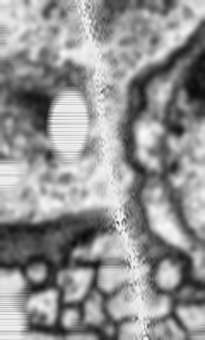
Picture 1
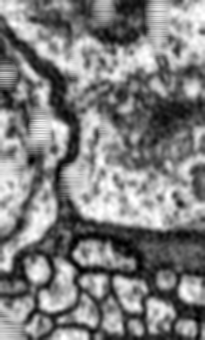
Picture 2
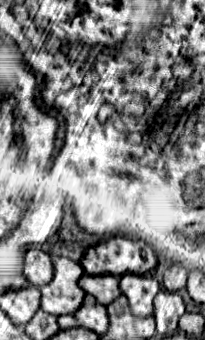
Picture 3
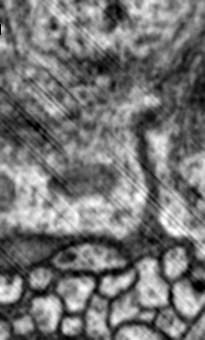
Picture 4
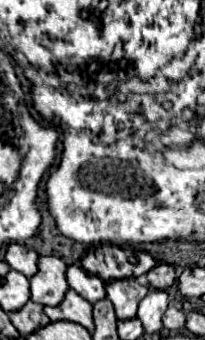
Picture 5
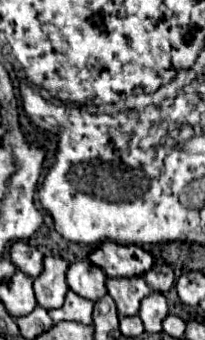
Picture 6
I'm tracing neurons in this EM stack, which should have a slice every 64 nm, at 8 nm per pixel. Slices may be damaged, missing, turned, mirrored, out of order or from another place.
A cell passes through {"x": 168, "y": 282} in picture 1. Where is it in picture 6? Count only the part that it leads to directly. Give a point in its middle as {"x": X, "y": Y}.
{"x": 27, "y": 259}

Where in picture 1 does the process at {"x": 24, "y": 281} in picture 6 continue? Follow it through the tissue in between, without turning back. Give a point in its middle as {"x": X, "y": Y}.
{"x": 194, "y": 317}

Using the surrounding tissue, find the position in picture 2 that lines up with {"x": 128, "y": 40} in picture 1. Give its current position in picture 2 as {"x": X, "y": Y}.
{"x": 74, "y": 32}

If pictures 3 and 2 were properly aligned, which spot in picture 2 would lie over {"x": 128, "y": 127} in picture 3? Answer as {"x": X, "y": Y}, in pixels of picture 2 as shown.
{"x": 144, "y": 131}

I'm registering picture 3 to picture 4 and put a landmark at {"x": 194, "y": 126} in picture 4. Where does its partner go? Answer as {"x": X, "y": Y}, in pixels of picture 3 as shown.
{"x": 1, "y": 123}

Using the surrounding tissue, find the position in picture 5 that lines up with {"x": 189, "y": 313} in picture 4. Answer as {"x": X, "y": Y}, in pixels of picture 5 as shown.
{"x": 11, "y": 306}

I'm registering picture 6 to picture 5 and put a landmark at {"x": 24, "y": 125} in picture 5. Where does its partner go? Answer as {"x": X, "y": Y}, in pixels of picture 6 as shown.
{"x": 21, "y": 128}

